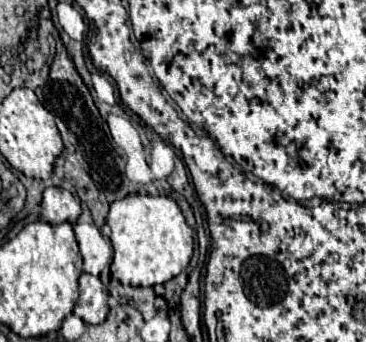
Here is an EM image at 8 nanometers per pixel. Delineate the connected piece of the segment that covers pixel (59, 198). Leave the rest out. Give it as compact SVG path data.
M50 186L44 190L40 208L42 208L40 216L44 218L44 222L50 222L50 224L62 224L62 222L74 224L82 212L80 202L68 190L62 190L56 186Z

